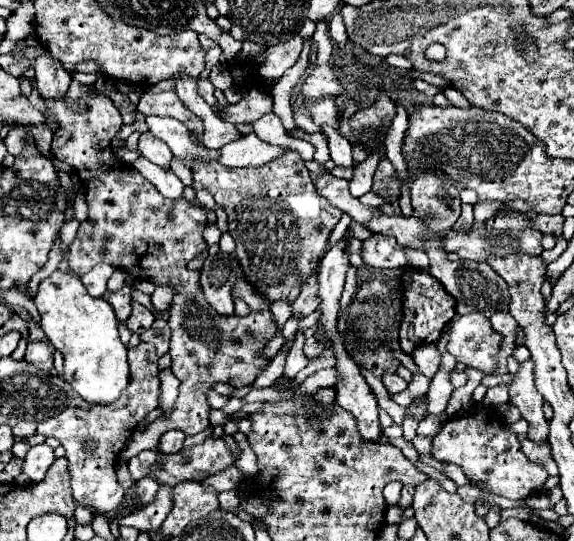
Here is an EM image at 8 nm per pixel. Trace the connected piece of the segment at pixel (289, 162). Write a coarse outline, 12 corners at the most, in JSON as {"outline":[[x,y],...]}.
{"outline":[[301,156],[191,166],[247,280],[293,300],[341,210]]}

